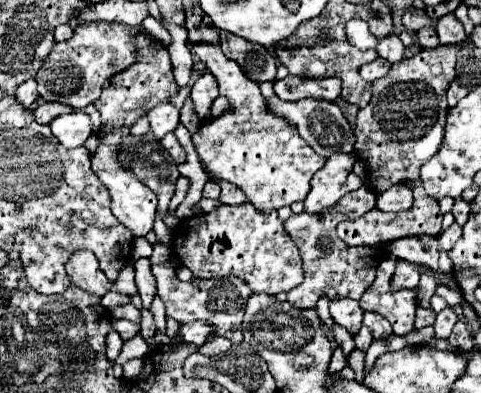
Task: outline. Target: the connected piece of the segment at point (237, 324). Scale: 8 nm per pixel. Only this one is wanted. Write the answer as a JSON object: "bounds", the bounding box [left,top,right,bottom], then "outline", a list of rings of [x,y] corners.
{"bounds":[152,262,252,342],"outline":[[[170,262],[152,264],[152,274],[158,282],[158,296],[164,300],[168,316],[172,316],[180,324],[194,320],[208,320],[210,324],[216,324],[216,336],[224,336],[232,342],[242,342],[242,318],[248,296],[252,294],[248,284],[244,284],[244,280],[236,276],[226,276],[208,280],[194,278],[192,282],[180,282]]]}

